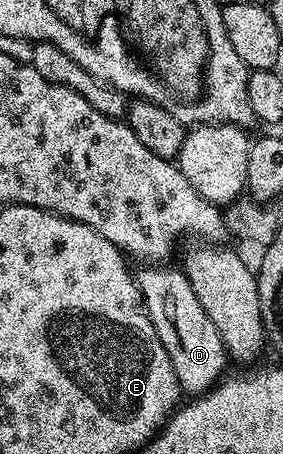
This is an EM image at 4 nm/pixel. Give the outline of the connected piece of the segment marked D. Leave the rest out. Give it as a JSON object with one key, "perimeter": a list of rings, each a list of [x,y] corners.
{"perimeter":[[[170,266],[143,267],[146,269],[136,276],[138,289],[142,291],[152,326],[156,326],[160,342],[164,342],[164,350],[168,350],[172,370],[176,370],[183,393],[191,397],[201,396],[210,391],[227,371],[226,347],[220,334],[216,334],[216,326],[212,326],[212,318],[208,318],[204,306],[200,306],[200,298],[196,298],[196,290],[192,290],[185,272],[177,267],[166,267]]]}

